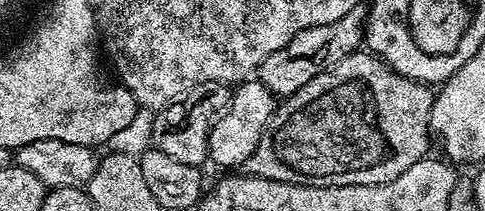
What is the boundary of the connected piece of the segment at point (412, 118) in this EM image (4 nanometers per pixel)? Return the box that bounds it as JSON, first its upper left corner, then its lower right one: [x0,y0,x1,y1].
[244,51,435,187]

